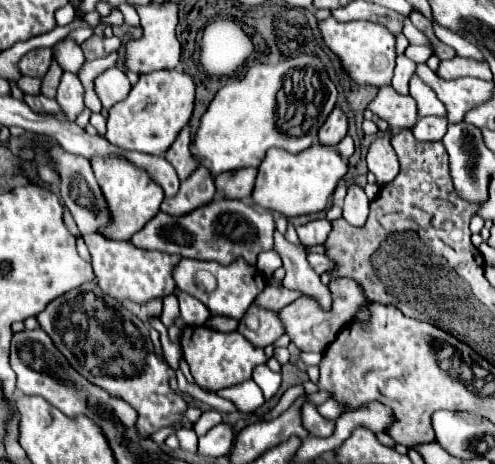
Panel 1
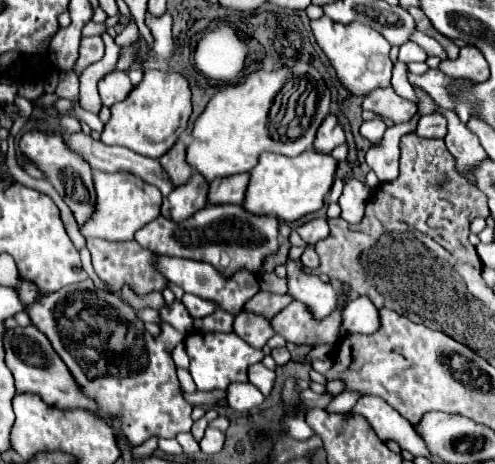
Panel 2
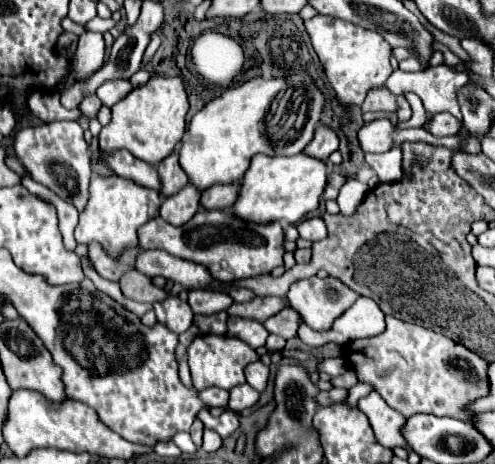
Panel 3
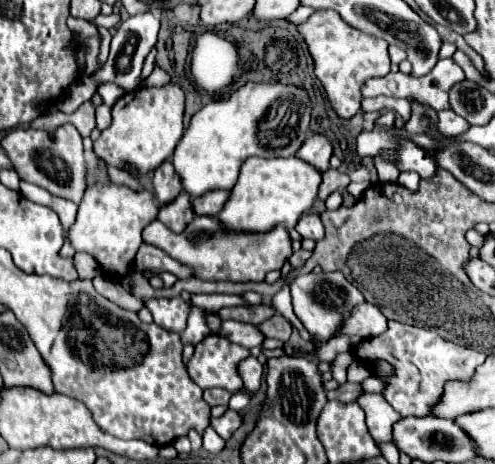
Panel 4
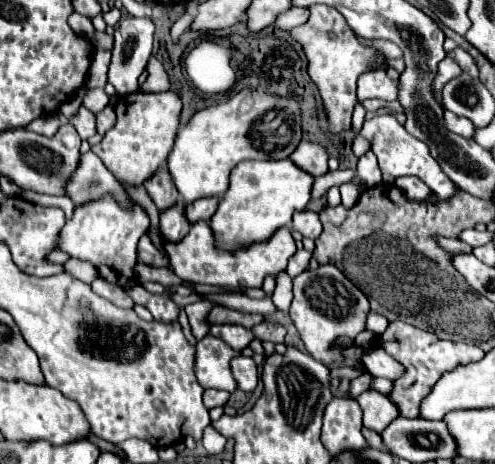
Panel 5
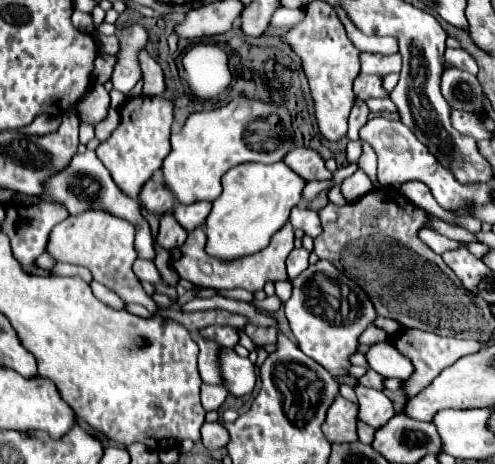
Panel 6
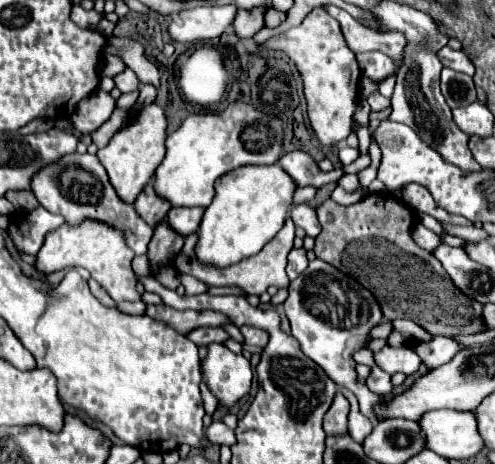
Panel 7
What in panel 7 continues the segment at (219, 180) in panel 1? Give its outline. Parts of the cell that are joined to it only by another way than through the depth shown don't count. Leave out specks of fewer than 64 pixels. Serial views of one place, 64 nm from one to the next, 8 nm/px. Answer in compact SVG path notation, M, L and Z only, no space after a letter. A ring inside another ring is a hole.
M170 208L164 222L168 222L168 226L176 234L186 238L198 230L202 214L204 214L204 208Z

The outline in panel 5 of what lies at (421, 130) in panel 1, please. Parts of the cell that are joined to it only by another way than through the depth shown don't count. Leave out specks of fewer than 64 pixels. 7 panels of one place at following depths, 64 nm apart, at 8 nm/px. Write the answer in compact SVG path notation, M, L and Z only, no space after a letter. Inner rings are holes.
M446 110L444 112L444 120L446 120L446 126L448 126L450 132L456 132L456 134L460 134L464 138L472 138L474 132L476 132L476 126L464 116L456 116L456 114Z

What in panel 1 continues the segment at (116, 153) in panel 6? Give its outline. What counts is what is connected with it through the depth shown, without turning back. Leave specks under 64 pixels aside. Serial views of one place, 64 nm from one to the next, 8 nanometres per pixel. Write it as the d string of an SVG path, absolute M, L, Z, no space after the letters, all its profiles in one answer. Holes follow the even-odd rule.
M158 70L140 76L130 94L110 108L104 138L124 150L136 150L152 156L162 156L180 130L188 124L194 108L194 82L188 74L176 70Z

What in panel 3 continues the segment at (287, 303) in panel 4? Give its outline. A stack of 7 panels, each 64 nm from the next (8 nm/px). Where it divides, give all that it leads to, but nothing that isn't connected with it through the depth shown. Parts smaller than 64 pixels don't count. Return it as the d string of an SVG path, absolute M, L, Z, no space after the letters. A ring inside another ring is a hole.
M358 298L348 312L344 312L332 326L332 330L320 332L311 329L304 322L300 324L298 336L309 347L322 346L329 342L346 344L356 338L370 338L374 334L384 332L384 314L382 310L368 298Z

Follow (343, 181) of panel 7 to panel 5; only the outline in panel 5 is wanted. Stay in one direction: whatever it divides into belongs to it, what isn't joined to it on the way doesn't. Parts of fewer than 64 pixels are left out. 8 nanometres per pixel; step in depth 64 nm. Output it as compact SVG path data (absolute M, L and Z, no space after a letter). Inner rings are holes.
M351 180L348 183L340 186L339 191L341 194L341 204L346 208L351 208L356 204L360 194L366 190L367 186L362 182Z

